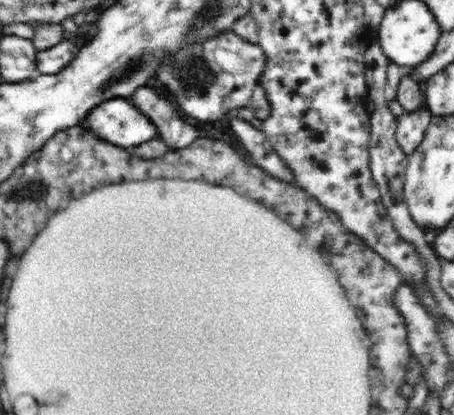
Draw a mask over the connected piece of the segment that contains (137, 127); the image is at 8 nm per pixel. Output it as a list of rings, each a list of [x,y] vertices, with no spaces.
[[[108,99],[100,103],[86,115],[85,126],[98,139],[126,149],[152,141],[158,133],[150,118],[126,99]]]

